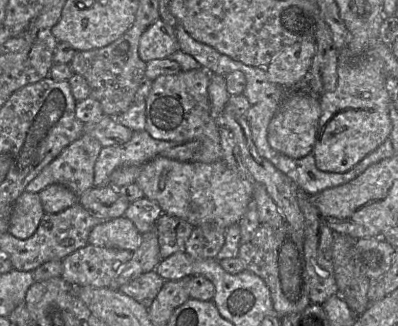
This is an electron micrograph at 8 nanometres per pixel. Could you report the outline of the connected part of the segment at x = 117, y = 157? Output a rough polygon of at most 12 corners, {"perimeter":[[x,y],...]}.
{"perimeter":[[145,129],[102,148],[94,186],[118,168],[143,165],[183,143],[155,139]]}

